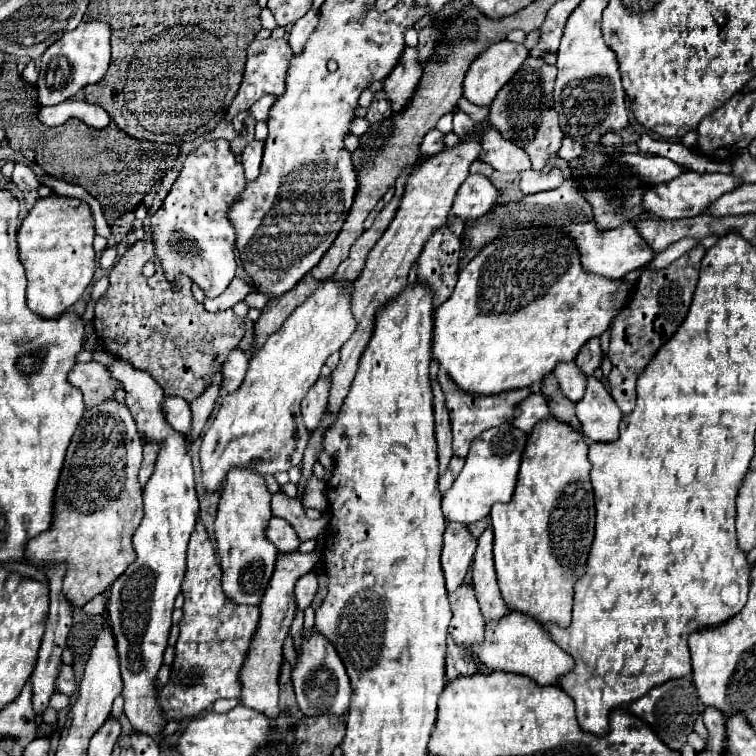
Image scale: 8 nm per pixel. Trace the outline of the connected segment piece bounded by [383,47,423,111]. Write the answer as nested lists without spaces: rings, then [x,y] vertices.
[[[407,47],[399,65],[383,81],[385,93],[389,95],[393,111],[403,111],[403,107],[407,107],[407,103],[411,103],[421,75],[423,75],[423,69],[419,63],[417,49]]]

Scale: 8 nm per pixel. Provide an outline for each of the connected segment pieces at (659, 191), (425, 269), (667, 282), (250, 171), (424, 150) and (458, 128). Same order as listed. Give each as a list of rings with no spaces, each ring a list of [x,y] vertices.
[[[685,171],[679,177],[675,177],[669,183],[661,183],[651,187],[643,195],[643,209],[649,213],[661,217],[661,219],[679,219],[679,217],[695,217],[701,215],[709,209],[711,203],[715,203],[721,195],[737,189],[741,181],[735,175],[723,175],[723,173],[709,173],[709,175],[699,175],[693,171]]]
[[[443,225],[439,231],[433,231],[417,259],[417,281],[433,291],[433,313],[435,307],[447,301],[455,289],[459,243],[461,239],[455,237],[447,225]]]
[[[701,245],[693,247],[687,255],[679,257],[665,269],[645,269],[637,281],[637,289],[627,303],[627,307],[621,309],[621,313],[611,323],[611,349],[609,349],[609,361],[613,365],[609,373],[609,387],[615,403],[619,409],[627,415],[635,407],[635,383],[643,369],[649,365],[653,355],[675,335],[679,325],[685,321],[689,313],[689,305],[693,299],[693,291],[697,287],[699,279],[699,267],[701,259],[705,255],[705,249]]]
[[[251,141],[241,153],[241,163],[245,167],[245,177],[253,181],[259,175],[261,167],[261,157],[263,157],[263,143],[261,141]]]
[[[433,129],[431,133],[425,135],[425,139],[421,143],[421,155],[439,153],[443,147],[445,147],[445,133],[439,129]]]
[[[461,109],[453,111],[455,119],[453,119],[453,133],[463,139],[463,135],[471,135],[471,131],[475,131],[475,121],[469,119],[467,113],[463,113]]]

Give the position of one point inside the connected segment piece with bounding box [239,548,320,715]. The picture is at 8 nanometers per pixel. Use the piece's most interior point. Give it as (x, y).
(259, 679)

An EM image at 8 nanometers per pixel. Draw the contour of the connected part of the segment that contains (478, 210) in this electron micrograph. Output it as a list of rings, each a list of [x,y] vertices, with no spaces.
[[[469,175],[455,195],[447,223],[451,225],[453,219],[457,217],[461,221],[479,219],[491,209],[495,199],[497,199],[497,189],[485,175]]]

